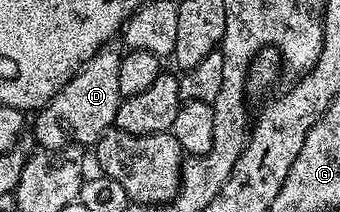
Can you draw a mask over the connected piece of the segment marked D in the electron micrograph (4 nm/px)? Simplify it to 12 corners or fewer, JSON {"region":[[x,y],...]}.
{"region":[[110,40],[36,111],[33,138],[96,143],[121,107],[122,43]]}

